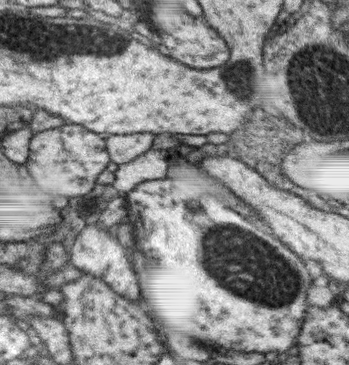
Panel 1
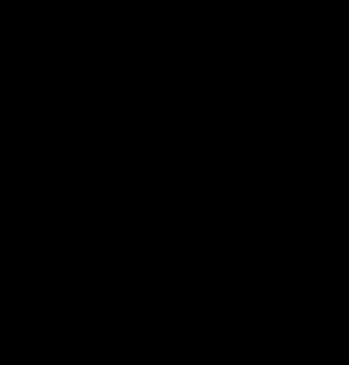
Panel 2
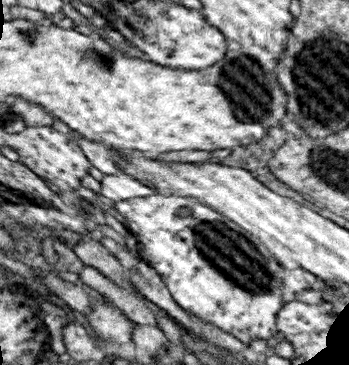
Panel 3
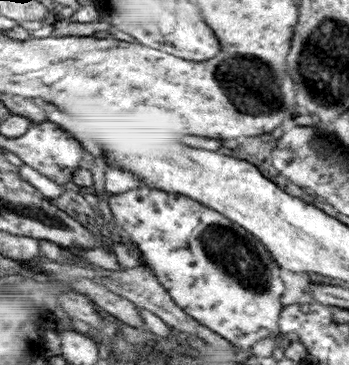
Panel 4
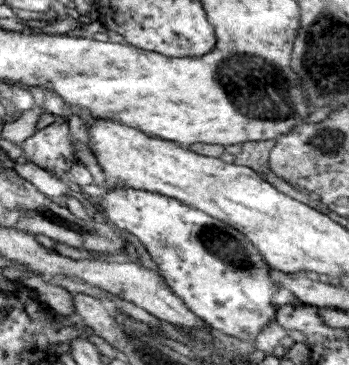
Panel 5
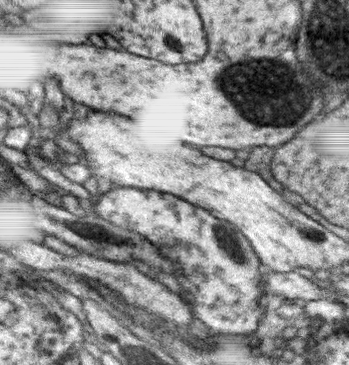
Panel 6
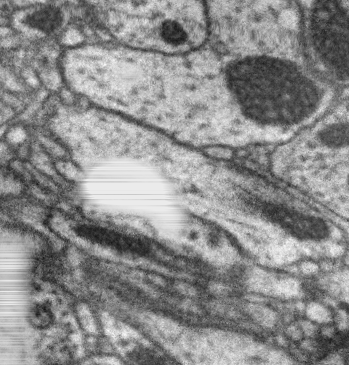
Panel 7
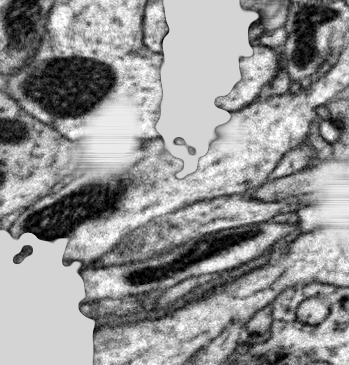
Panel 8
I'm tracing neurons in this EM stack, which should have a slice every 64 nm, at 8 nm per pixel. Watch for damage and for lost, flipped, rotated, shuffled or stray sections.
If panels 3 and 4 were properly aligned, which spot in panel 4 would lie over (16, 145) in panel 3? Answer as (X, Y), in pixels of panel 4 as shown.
(17, 147)

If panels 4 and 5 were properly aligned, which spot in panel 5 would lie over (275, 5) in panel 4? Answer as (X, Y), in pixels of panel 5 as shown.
(274, 5)

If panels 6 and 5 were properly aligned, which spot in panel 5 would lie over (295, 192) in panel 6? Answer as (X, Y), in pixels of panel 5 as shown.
(296, 186)

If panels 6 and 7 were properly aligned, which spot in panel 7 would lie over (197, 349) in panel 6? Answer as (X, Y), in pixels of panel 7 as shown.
(196, 339)

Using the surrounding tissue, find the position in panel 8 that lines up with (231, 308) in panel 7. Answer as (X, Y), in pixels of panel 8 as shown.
(117, 314)

